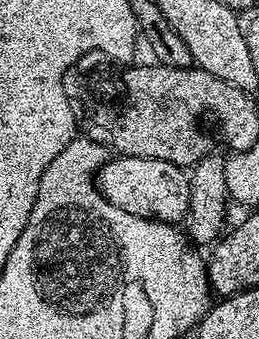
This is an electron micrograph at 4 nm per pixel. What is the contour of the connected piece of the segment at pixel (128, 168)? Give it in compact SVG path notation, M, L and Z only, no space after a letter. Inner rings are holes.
M112 157L99 170L97 185L103 199L113 208L121 208L121 212L129 212L133 216L154 218L157 222L182 223L190 208L188 171L182 166L169 164L169 160Z

